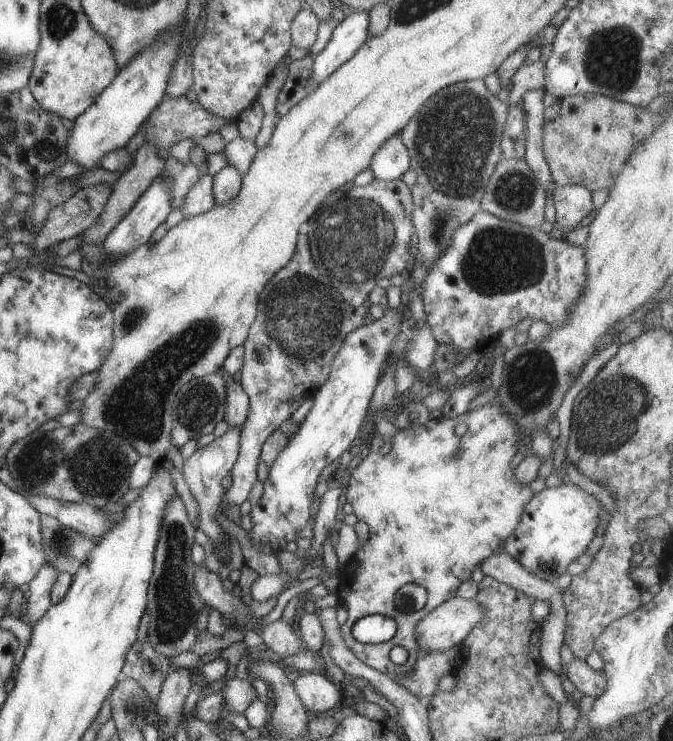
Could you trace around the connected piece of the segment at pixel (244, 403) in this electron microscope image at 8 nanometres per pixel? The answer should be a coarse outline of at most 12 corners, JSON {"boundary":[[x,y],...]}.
{"boundary":[[225,378],[224,420],[228,428],[243,426],[249,401],[241,384]]}

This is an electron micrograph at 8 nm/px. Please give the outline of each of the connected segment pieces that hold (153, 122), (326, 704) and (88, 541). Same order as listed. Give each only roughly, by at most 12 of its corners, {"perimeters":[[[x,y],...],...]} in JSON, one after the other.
{"perimeters":[[[165,97],[143,122],[147,142],[179,140],[219,132],[229,120],[197,102]],[[324,672],[293,675],[295,694],[309,712],[337,707],[341,685]],[[40,515],[44,563],[69,576],[96,539]]]}

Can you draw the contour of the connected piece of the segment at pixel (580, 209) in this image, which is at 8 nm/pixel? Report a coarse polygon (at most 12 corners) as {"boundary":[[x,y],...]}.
{"boundary":[[579,184],[556,187],[554,225],[565,232],[591,212],[592,193]]}

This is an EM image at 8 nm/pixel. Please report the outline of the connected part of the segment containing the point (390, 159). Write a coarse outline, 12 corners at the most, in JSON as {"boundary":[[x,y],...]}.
{"boundary":[[399,134],[389,136],[368,168],[375,179],[395,180],[409,168]]}

